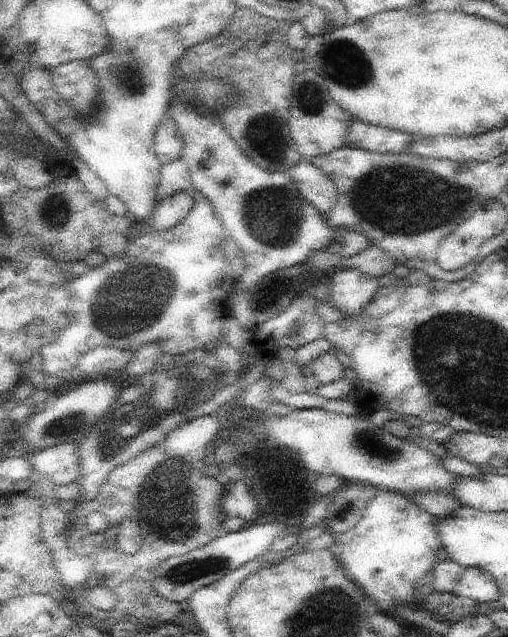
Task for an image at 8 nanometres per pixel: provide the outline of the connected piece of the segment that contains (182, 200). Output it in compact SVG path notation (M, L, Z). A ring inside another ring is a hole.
M178 191L178 193L166 195L156 205L156 213L148 225L154 225L154 229L160 229L162 233L168 229L174 229L186 219L186 215L192 211L192 207L194 207L192 193Z

